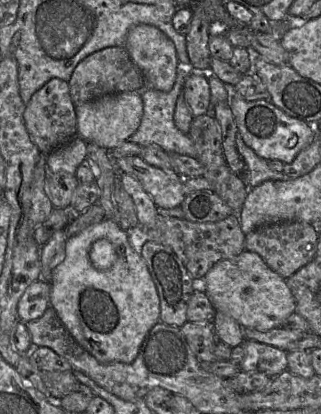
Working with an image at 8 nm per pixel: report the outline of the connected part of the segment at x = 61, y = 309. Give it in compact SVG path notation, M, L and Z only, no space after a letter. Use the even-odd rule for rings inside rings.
M104 219L103 221L92 224L79 232L76 235L73 235L65 241L65 259L54 267L51 274L50 280L50 307L52 307L59 317L62 324L71 334L71 336L75 339L75 341L82 346L86 351L88 351L93 357L95 357L101 363L112 363L112 362L121 362L121 363L132 363L138 353L143 340L145 339L148 332L152 329L152 327L160 321L160 299L158 295L157 288L155 283L150 275L148 267L144 261L144 259L140 255L140 251L136 250L129 241L129 235L126 229L122 228L119 223L111 219ZM106 239L110 241L117 252L117 260L115 263L107 270L97 270L90 262L89 259L89 251L92 244L99 240Z

